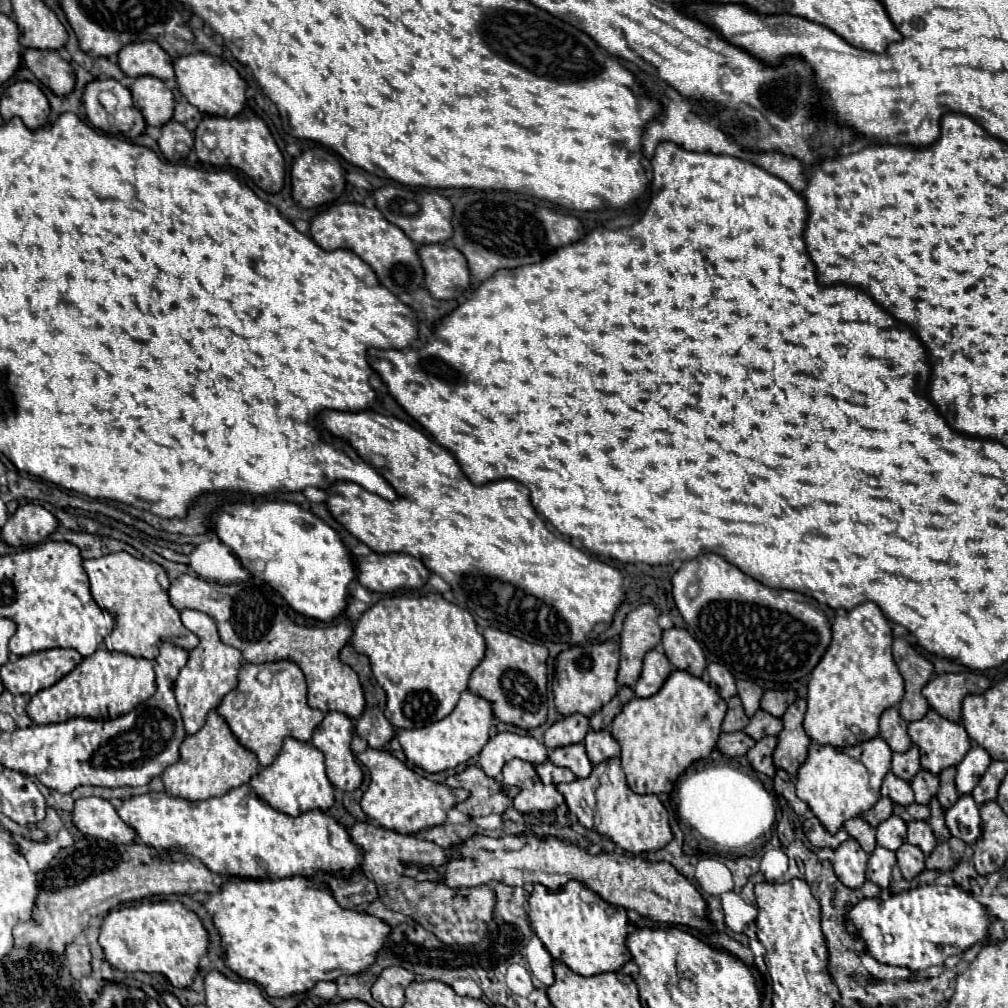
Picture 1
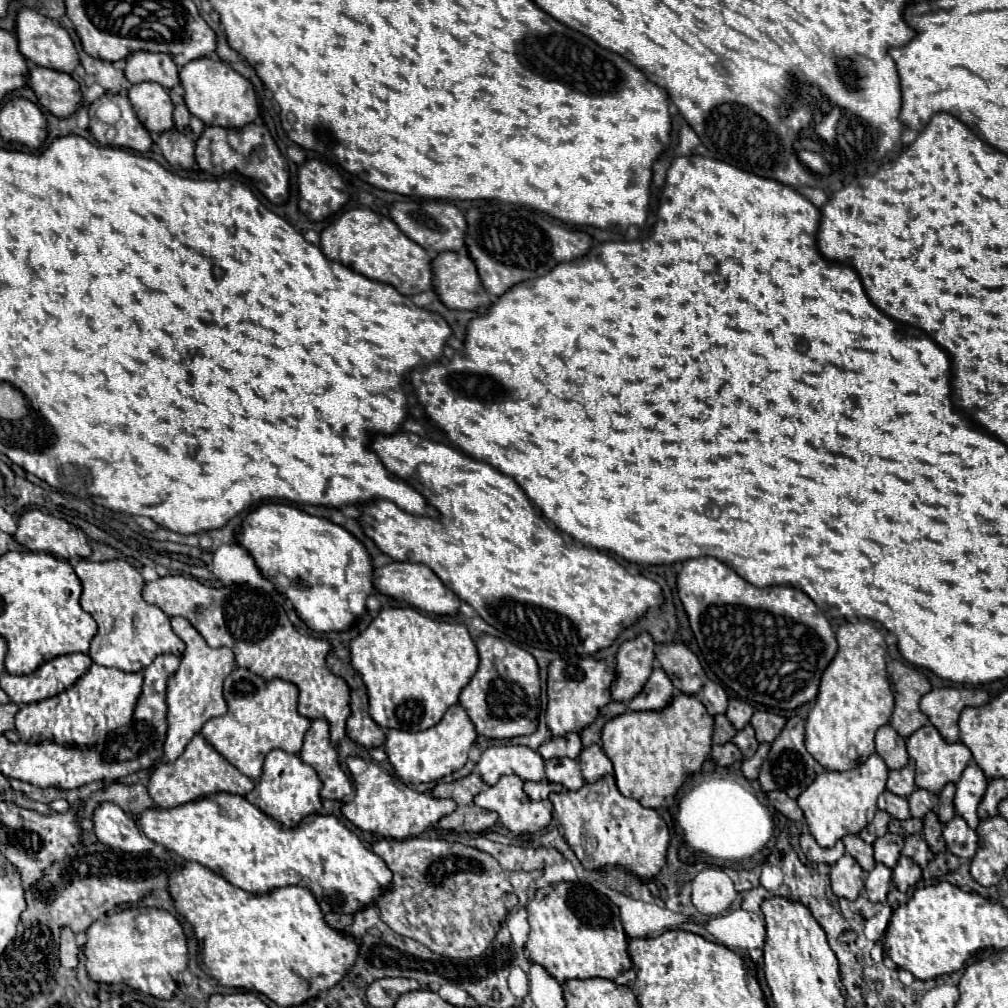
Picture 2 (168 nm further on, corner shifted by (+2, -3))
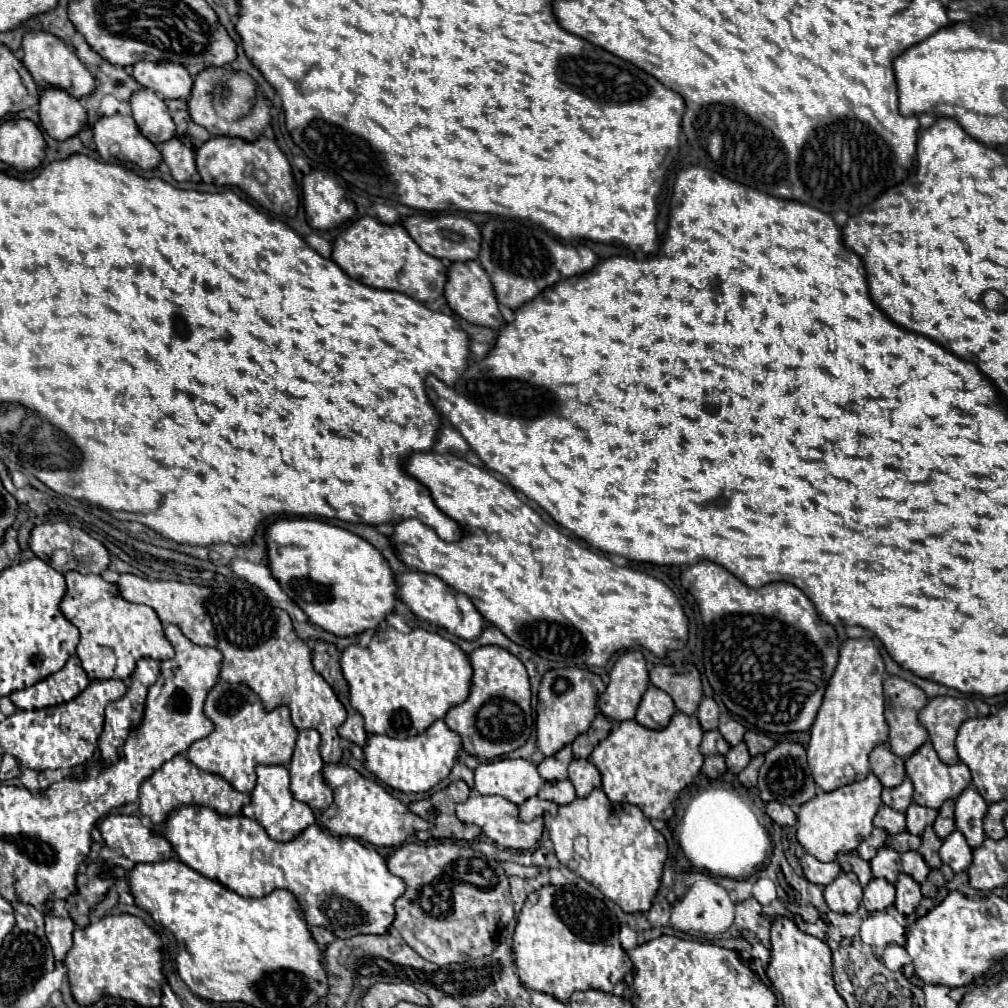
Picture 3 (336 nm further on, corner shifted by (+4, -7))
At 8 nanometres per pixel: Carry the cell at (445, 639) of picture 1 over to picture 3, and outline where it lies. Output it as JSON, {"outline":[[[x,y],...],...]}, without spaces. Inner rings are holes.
{"outline":[[[393,627],[379,631],[367,649],[349,645],[341,653],[341,671],[349,683],[349,701],[365,719],[365,729],[369,735],[387,735],[395,739],[407,739],[423,733],[437,719],[443,719],[445,713],[463,703],[469,697],[473,669],[467,661],[467,655],[449,639],[429,633],[425,629],[413,629],[411,633],[399,633]]]}

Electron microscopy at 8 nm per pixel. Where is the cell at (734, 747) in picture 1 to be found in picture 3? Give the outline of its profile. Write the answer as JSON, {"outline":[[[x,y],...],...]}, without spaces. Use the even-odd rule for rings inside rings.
{"outline":[[[713,755],[713,757],[705,757],[705,763],[703,763],[703,769],[701,769],[711,781],[713,779],[719,779],[727,767],[725,767],[725,759],[721,755]]]}

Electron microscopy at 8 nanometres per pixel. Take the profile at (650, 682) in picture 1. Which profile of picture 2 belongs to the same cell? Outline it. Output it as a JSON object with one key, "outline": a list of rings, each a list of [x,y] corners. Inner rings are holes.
{"outline":[[[657,667],[653,669],[651,677],[647,679],[645,687],[641,689],[641,693],[637,693],[631,701],[629,701],[629,709],[631,711],[651,711],[651,709],[663,709],[671,697],[675,695],[675,687],[669,681],[667,673]]]}

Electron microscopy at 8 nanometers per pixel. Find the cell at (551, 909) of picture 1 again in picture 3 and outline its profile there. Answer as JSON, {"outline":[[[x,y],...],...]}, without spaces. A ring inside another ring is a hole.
{"outline":[[[545,885],[525,899],[525,905],[517,919],[517,927],[513,931],[513,953],[521,985],[531,991],[547,993],[563,1003],[567,1003],[571,993],[575,991],[599,989],[611,993],[615,983],[623,981],[623,977],[633,969],[629,955],[623,951],[619,943],[617,917],[607,909],[607,905],[601,899],[591,897],[589,893],[581,891],[575,885],[567,887]]]}

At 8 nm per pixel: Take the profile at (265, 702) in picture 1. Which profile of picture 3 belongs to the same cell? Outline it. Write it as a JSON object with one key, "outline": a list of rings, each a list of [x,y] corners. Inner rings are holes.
{"outline":[[[217,681],[205,699],[203,711],[215,725],[213,733],[193,743],[187,751],[187,759],[201,771],[223,777],[239,793],[251,793],[257,765],[289,765],[297,729],[291,723],[287,707],[265,711],[261,699],[247,685]]]}

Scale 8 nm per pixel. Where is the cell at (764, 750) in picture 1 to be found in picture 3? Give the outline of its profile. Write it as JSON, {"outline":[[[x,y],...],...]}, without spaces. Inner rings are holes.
{"outline":[[[753,757],[751,763],[739,773],[739,783],[747,789],[755,787],[757,785],[757,773],[759,773],[761,765],[763,765],[763,757]]]}

